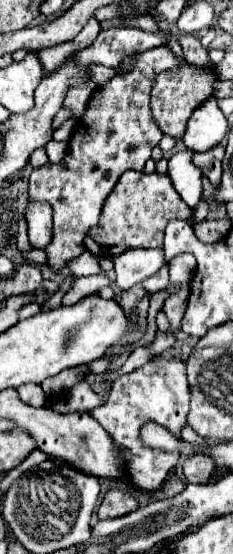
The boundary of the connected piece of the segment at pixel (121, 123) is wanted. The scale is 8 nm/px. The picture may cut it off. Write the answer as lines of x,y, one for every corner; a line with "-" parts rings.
164,45
136,53
130,71
112,77
92,93
86,113
76,121
66,157
56,165
44,165
32,171
30,199
46,201
54,209
54,237
50,247
46,247
48,265
52,269
62,269
66,261
76,259
84,251
82,241
90,227
98,225
104,201
120,175
128,169
144,169
144,163
152,153
152,143
158,145
158,141
154,141
154,129
160,129
152,119
150,109
154,79
180,65
186,65
186,61
178,59

